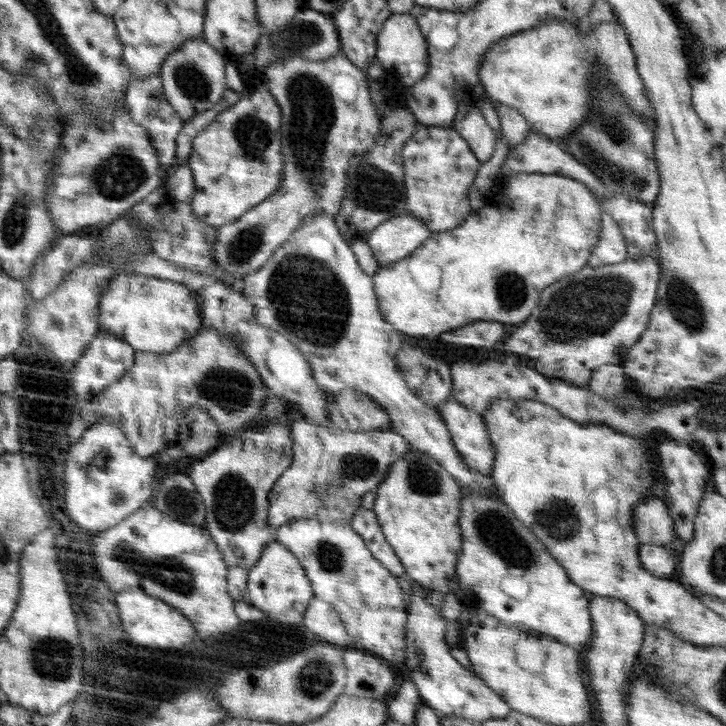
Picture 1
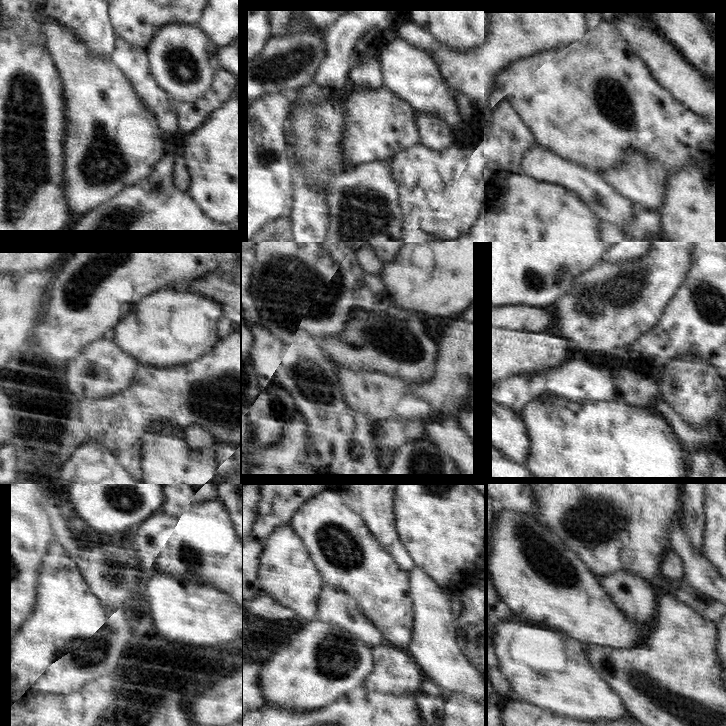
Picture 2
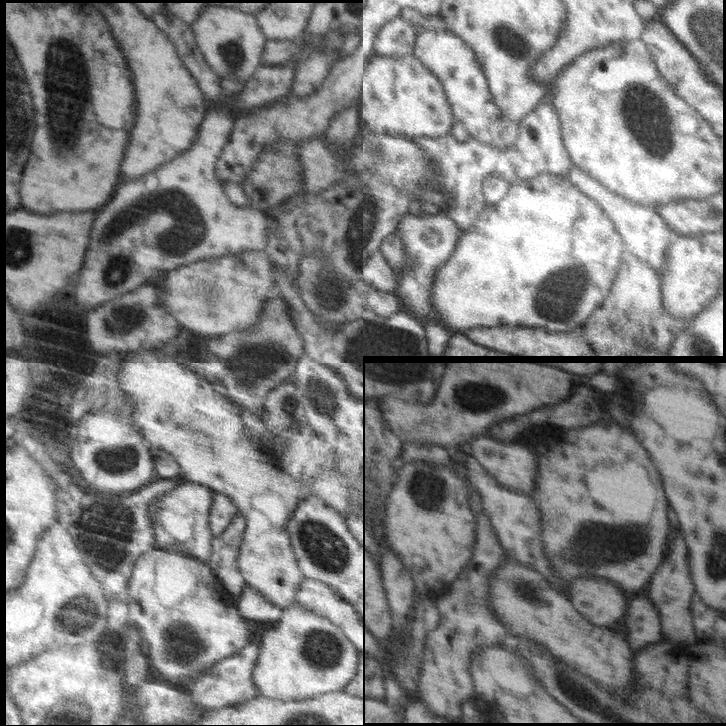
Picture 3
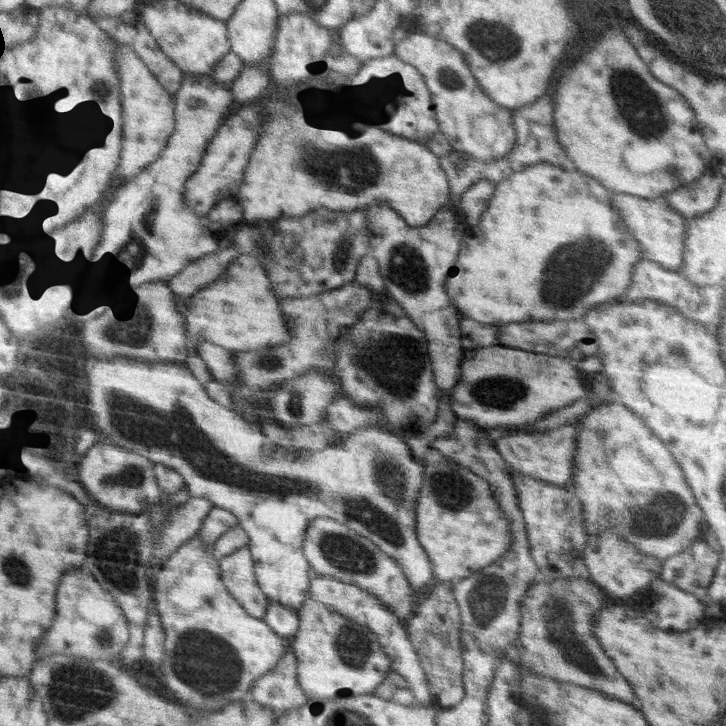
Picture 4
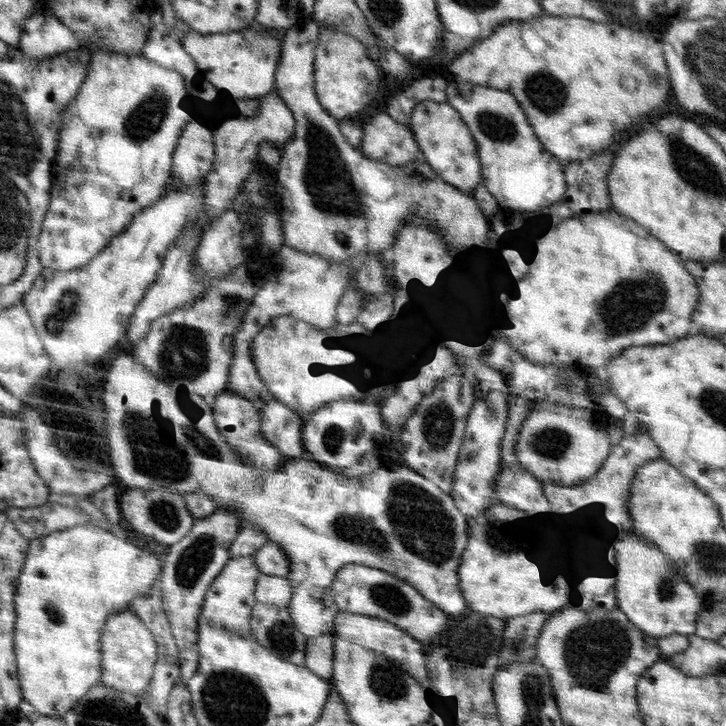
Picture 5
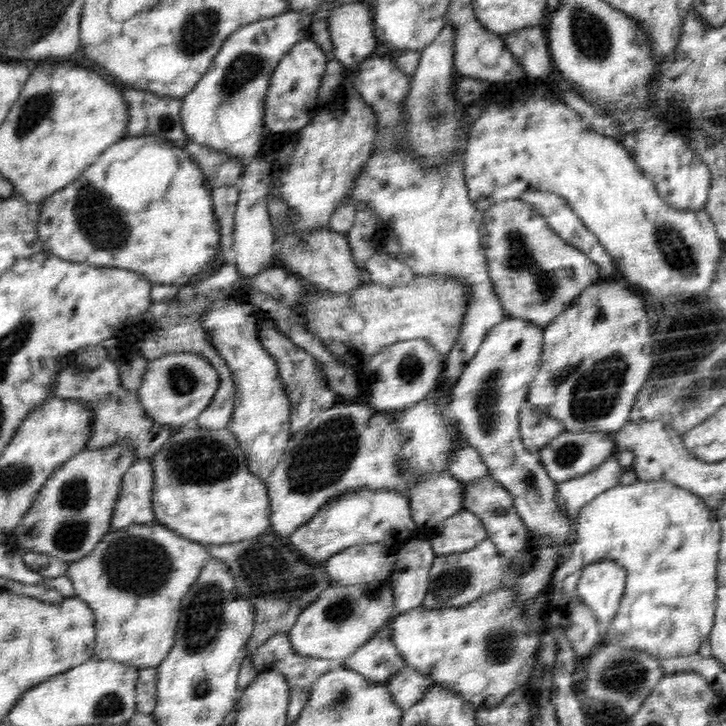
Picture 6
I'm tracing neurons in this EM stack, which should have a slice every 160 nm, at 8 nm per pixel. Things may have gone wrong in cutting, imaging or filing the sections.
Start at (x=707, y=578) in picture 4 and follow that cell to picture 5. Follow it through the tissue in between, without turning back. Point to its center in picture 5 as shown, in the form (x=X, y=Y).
(x=712, y=624)

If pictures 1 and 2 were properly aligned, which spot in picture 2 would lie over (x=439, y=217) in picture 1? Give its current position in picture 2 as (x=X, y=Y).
(x=452, y=220)

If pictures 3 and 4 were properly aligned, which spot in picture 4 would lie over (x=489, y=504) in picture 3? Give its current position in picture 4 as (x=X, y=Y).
(x=500, y=496)

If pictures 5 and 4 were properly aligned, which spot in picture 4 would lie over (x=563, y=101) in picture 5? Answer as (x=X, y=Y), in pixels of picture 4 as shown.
(x=523, y=56)

